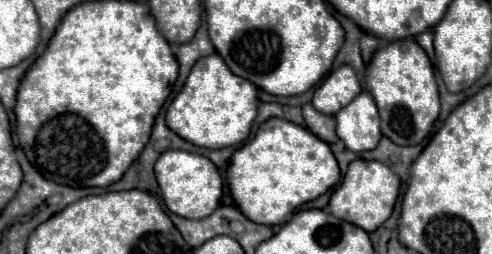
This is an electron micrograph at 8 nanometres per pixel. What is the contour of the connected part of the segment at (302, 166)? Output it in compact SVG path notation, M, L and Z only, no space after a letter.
M286 119L264 121L254 133L254 137L232 155L226 171L234 203L248 219L262 225L283 224L298 205L324 195L340 181L340 167L336 157L332 155L330 145L322 139L316 139L316 135L312 135L306 127L300 127Z

